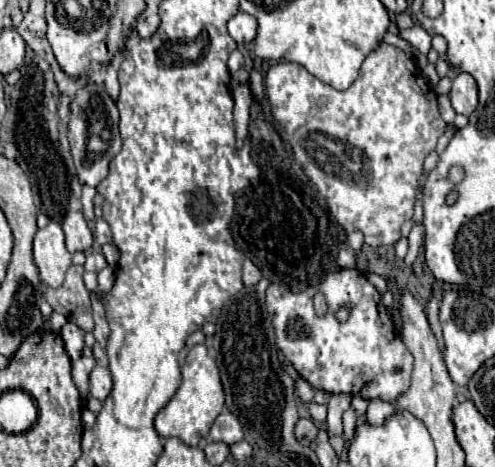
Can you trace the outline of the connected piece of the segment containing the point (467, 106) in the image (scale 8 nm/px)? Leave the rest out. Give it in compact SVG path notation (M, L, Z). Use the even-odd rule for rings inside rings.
M461 72L453 80L449 98L451 98L451 104L453 104L457 114L469 116L477 108L477 84L475 84L475 80L469 74Z

